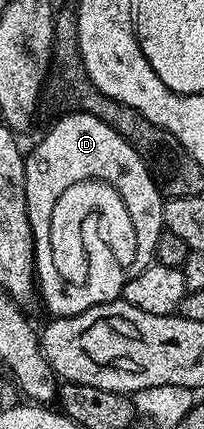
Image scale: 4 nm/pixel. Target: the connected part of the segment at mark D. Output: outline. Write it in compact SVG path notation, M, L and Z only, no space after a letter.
M78 109L70 112L72 115L63 115L47 132L43 135L43 140L36 145L30 152L25 155L23 168L25 169L25 201L27 202L27 212L29 213L29 225L31 226L31 236L35 242L35 273L37 276L37 295L41 300L43 298L43 307L48 311L48 316L64 319L65 317L73 317L77 313L85 313L85 309L93 309L93 305L89 305L89 301L93 299L83 299L87 303L77 303L77 297L71 295L71 291L65 291L63 285L67 289L77 287L73 283L69 283L67 279L61 277L61 273L55 269L53 259L51 259L51 245L49 245L49 223L53 223L55 219L55 209L60 203L68 202L69 195L67 190L76 183L80 188L89 185L89 181L101 181L109 183L111 187L115 187L119 191L117 199L121 201L129 225L131 225L131 233L133 233L133 251L137 251L137 261L135 261L135 272L141 273L146 267L151 266L155 258L155 246L157 245L157 237L165 230L163 226L163 204L164 196L159 193L159 186L153 181L151 170L145 165L145 161L141 161L141 157L133 149L133 145L129 145L129 141L125 141L125 137L121 137L121 133L117 133L113 129L109 129L109 125L105 125L105 121L101 121L97 117L93 117L89 113Z

